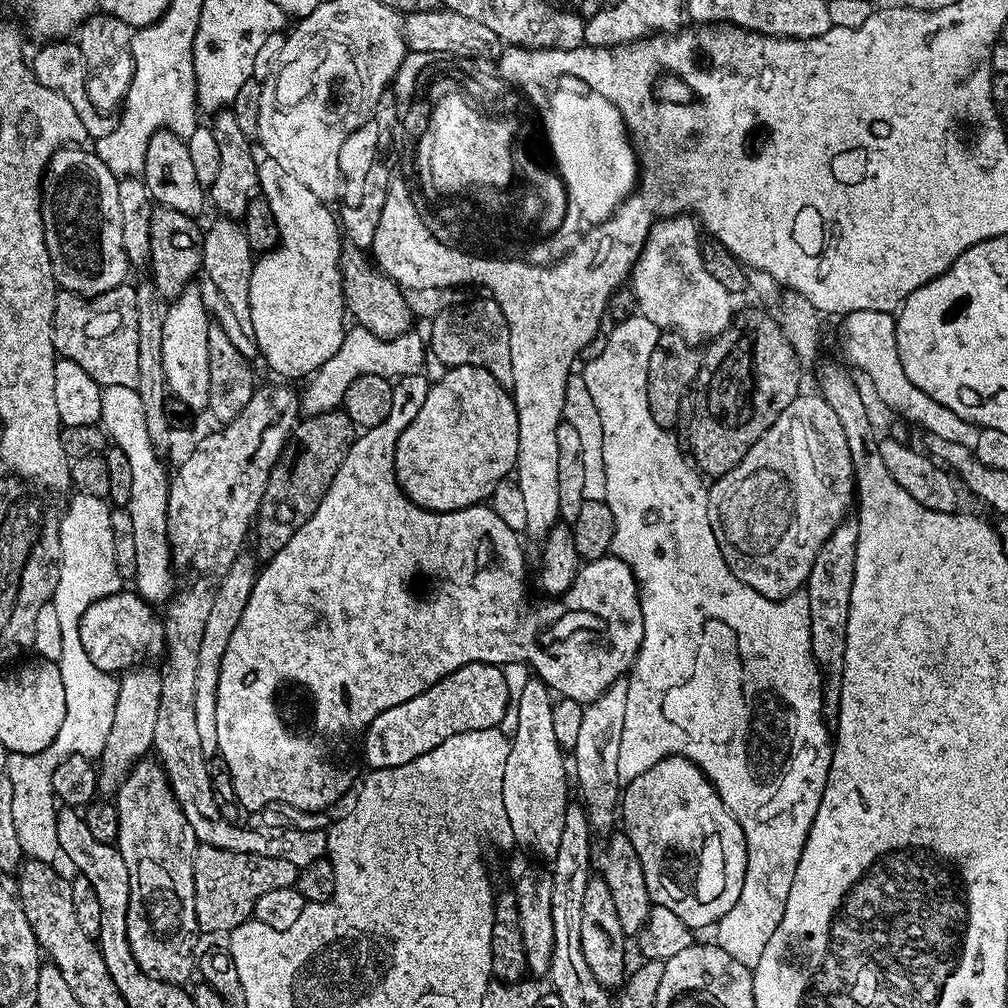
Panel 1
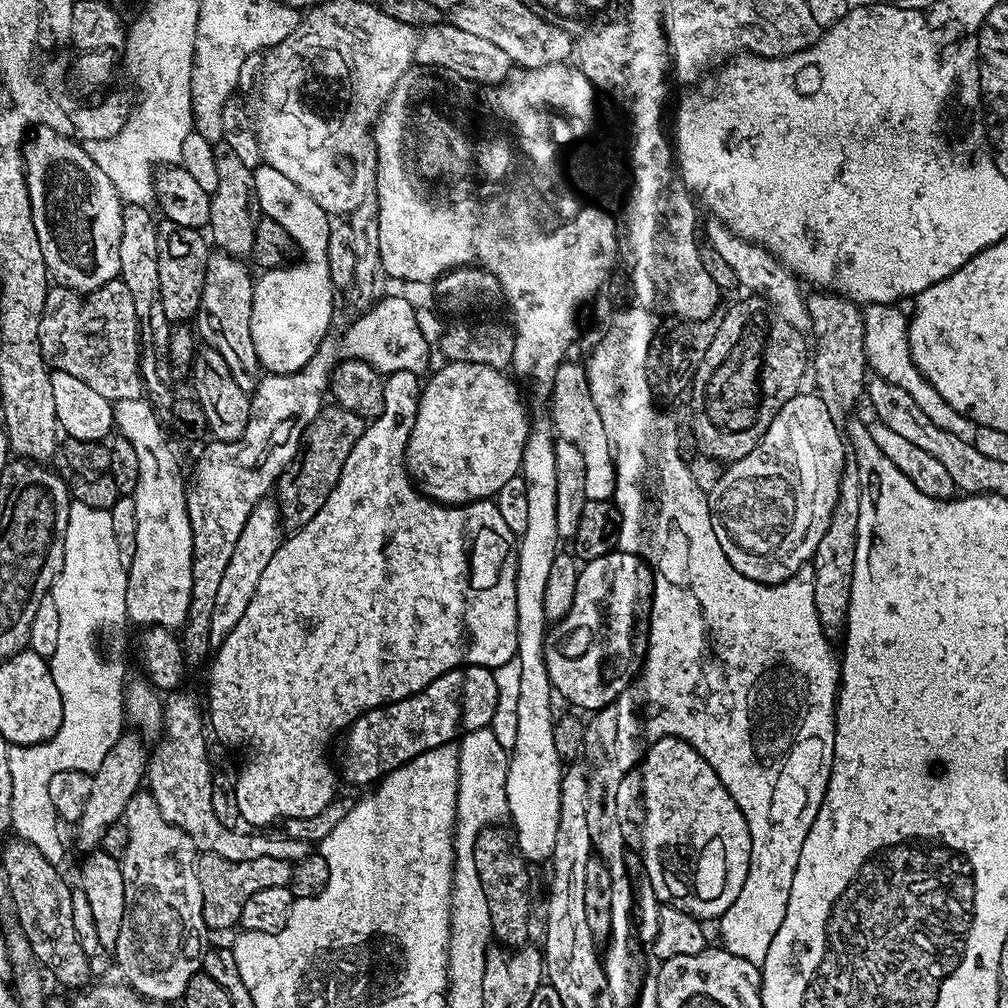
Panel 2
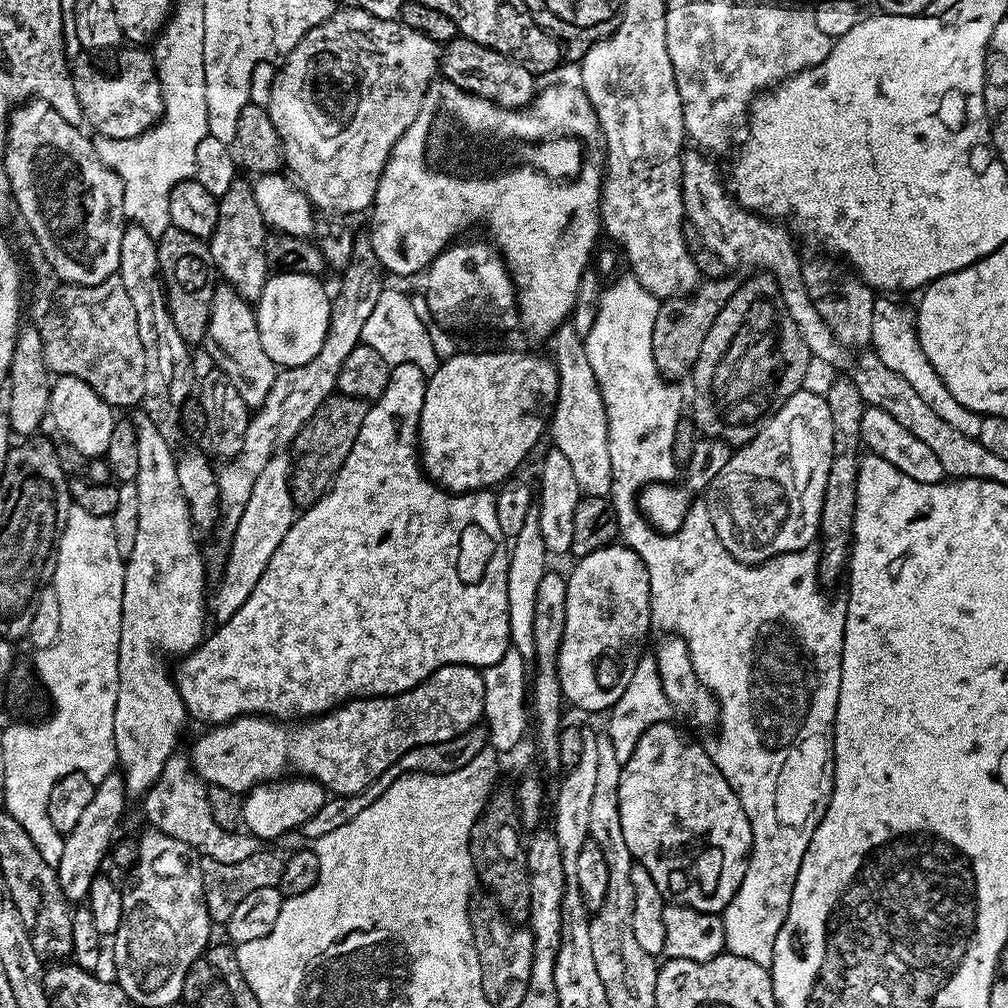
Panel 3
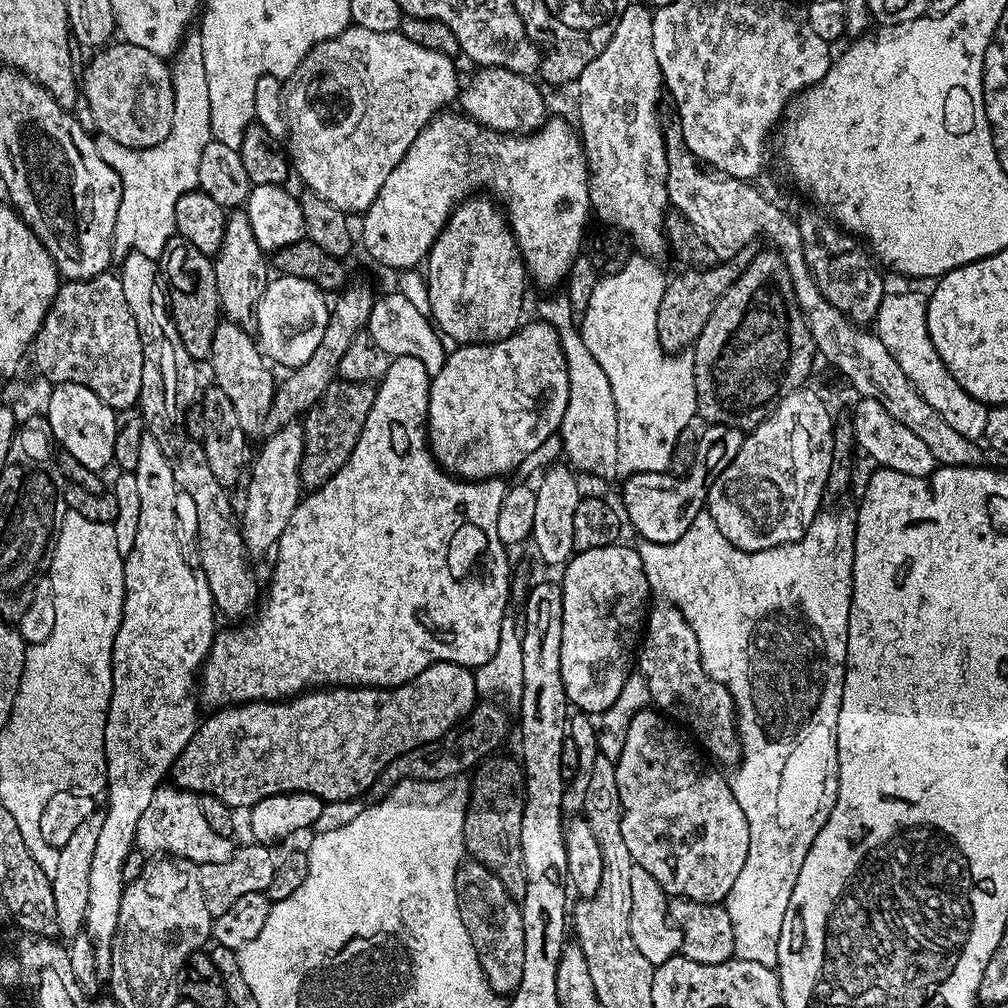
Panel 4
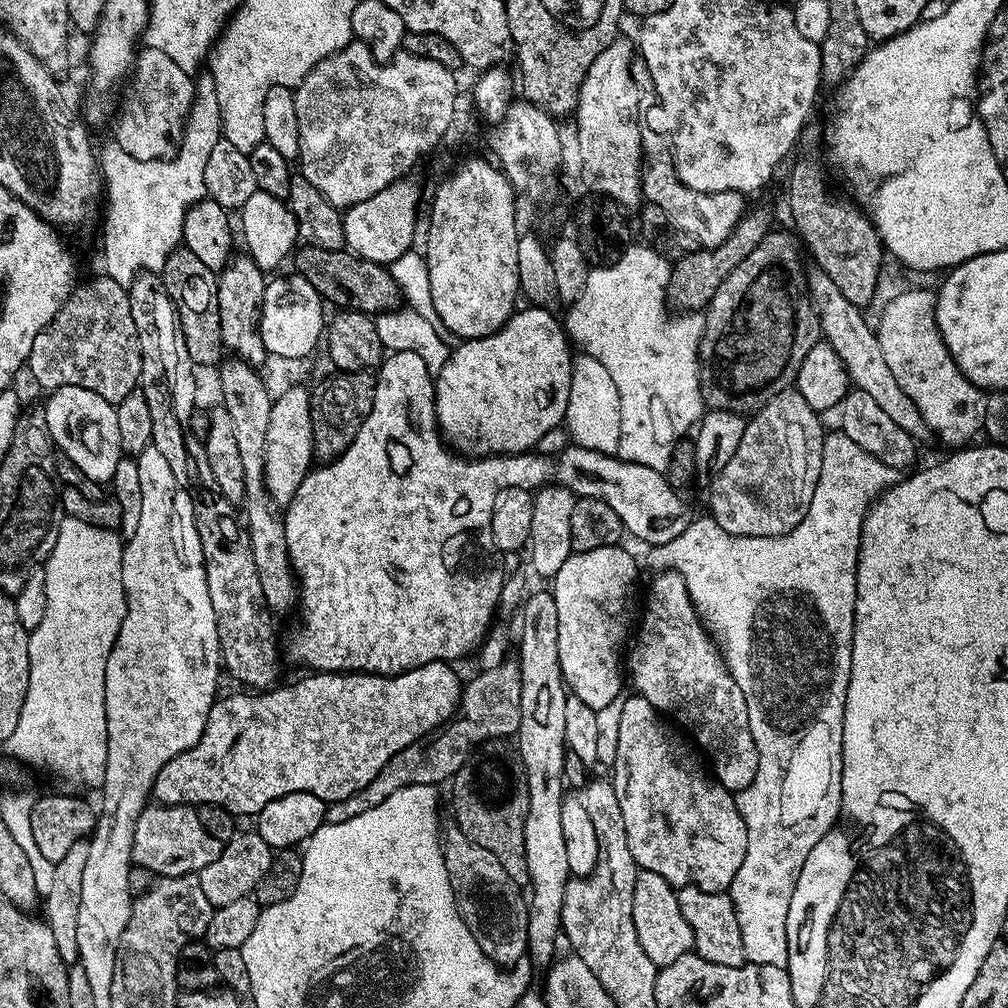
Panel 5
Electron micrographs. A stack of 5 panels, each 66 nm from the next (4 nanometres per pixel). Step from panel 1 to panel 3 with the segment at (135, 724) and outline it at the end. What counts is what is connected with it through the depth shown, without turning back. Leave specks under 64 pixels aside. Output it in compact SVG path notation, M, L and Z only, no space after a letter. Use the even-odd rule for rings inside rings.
M113 770L99 777L94 790L94 798L90 798L90 806L86 806L82 818L78 818L78 826L74 826L74 830L70 830L64 836L62 858L54 866L60 881L91 882L97 876L101 871L100 863L103 862L104 855L112 844L112 835L115 834L116 827L124 816L124 807L128 803L130 803L130 797L124 786L124 777L119 771Z

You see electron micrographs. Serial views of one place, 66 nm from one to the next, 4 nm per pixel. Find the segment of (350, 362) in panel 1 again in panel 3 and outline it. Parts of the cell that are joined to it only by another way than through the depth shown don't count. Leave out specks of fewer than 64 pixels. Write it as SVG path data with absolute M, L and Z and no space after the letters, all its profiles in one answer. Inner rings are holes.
M392 286L385 287L384 292L378 294L378 303L370 313L366 326L362 326L360 339L366 346L370 346L370 350L378 350L378 354L386 358L389 366L413 364L418 366L418 370L422 370L422 374L427 378L434 375L442 361L434 352L427 326L417 317L411 306L411 300L412 296L409 293L399 292Z

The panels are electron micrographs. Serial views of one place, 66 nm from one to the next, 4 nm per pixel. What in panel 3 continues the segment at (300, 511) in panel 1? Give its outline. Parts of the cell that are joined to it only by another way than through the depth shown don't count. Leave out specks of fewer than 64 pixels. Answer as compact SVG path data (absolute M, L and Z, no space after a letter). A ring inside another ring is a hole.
M333 394L320 403L318 410L314 410L312 417L302 426L302 430L290 445L292 476L288 485L297 509L314 506L332 489L336 475L342 470L358 438L358 430L362 430L362 422L369 407L369 401Z

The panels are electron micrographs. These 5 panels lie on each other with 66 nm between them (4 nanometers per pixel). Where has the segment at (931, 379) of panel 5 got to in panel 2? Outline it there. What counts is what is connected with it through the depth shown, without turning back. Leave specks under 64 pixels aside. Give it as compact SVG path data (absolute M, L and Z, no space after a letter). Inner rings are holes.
M896 304L863 305L864 359L867 367L875 375L882 376L891 384L902 386L907 392L913 394L924 392L923 399L925 401L932 400L930 411L934 419L941 422L952 422L948 420L953 420L956 422L956 424L954 423L954 431L958 434L958 438L972 440L976 435L977 425L973 424L971 420L967 420L966 417L960 416L958 410L954 410L954 406L950 406L950 402L946 402L946 398L942 398L942 394L938 394L938 390L934 390L934 386L922 375L918 366L912 361L910 342L908 341L909 317L905 313L903 316L898 309Z

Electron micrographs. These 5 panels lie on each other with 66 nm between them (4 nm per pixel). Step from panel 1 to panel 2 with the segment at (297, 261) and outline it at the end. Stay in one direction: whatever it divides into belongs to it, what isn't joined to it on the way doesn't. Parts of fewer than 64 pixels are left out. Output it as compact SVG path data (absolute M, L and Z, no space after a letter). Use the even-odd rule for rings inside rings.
M261 163L255 169L254 182L259 211L274 218L274 222L294 238L302 259L282 268L261 271L260 276L255 277L250 334L261 365L268 368L269 373L300 372L302 366L314 358L320 345L329 339L328 327L332 324L334 289L326 260L330 216L318 202L314 202L314 198L310 198L310 194L306 194L306 190L302 190L302 186L294 186L286 174L274 170L269 164Z

